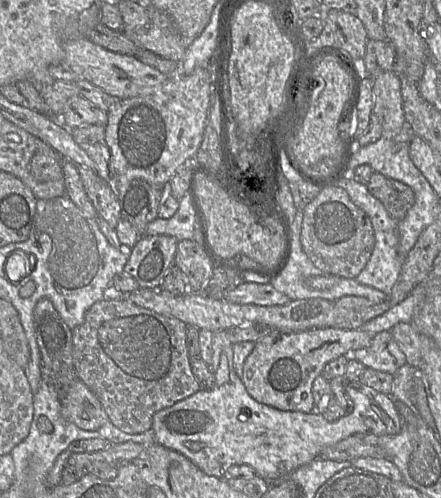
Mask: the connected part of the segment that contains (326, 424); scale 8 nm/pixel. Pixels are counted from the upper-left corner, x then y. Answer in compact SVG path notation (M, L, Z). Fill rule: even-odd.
M227 330L213 332L211 371L214 376L214 386L211 390L199 390L171 407L154 414L151 432L155 442L167 449L176 451L188 458L208 476L226 479L234 468L247 465L254 469L256 475L276 482L289 478L299 467L318 458L320 451L349 436L362 433L373 433L377 436L394 435L402 429L402 418L395 401L389 395L380 393L362 382L349 382L346 394L353 402L354 410L337 421L330 422L318 412L282 411L254 400L247 392L242 380L237 376L233 364L233 343L228 338ZM381 412L387 414L394 422L390 428L383 422Z

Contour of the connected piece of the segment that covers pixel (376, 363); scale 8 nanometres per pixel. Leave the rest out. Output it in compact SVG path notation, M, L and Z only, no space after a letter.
M389 331L376 333L371 345L352 352L351 359L360 361L367 368L390 374L407 363L405 354Z

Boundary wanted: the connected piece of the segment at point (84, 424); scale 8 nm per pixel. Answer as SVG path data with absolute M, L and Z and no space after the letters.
M75 381L62 395L63 417L85 431L96 431L109 421L102 404L81 381Z

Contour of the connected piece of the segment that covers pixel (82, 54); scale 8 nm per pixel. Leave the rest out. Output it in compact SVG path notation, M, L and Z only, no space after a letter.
M87 38L70 39L62 44L65 63L81 75L82 79L119 99L145 96L153 93L153 87L162 84L168 76L141 62L132 55L120 54L94 44Z

